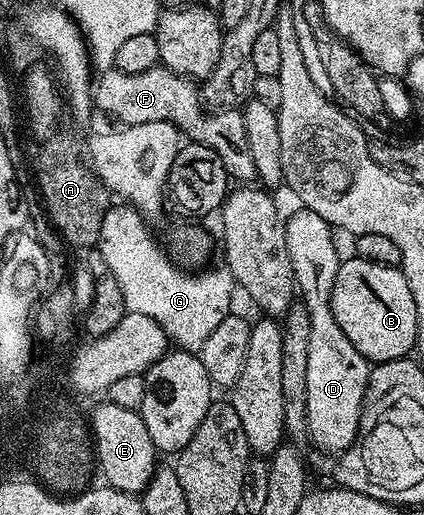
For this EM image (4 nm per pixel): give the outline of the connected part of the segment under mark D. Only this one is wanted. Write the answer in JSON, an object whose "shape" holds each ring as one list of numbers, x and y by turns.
{"shape":[[298,210,285,220,285,246,289,250,289,262,293,266,296,289,301,293,301,302,309,310,309,366,307,367,307,417,309,426,307,434,310,443,316,444,323,452,342,454,358,441,359,419,363,416,363,399,367,389,367,379,371,376,372,365,345,338,345,330,337,326,337,318,333,318,331,309,331,291,337,278,337,270,341,263,341,255,335,249,335,236,331,225,317,214,306,210]]}

